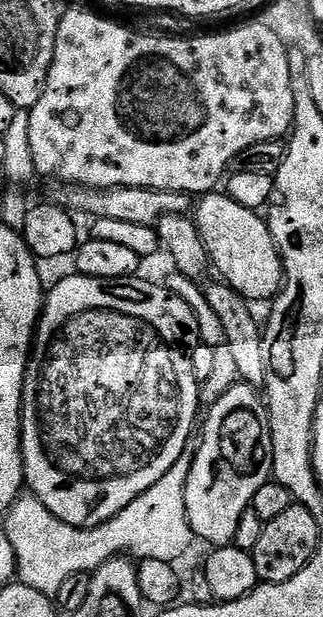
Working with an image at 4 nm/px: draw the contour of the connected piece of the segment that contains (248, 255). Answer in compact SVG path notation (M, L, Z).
M211 191L199 201L202 202L199 205L197 202L192 216L198 225L211 266L215 270L218 268L217 276L247 301L273 302L282 289L284 274L282 256L278 254L270 234L267 218L253 209L240 207L240 203L222 191Z

